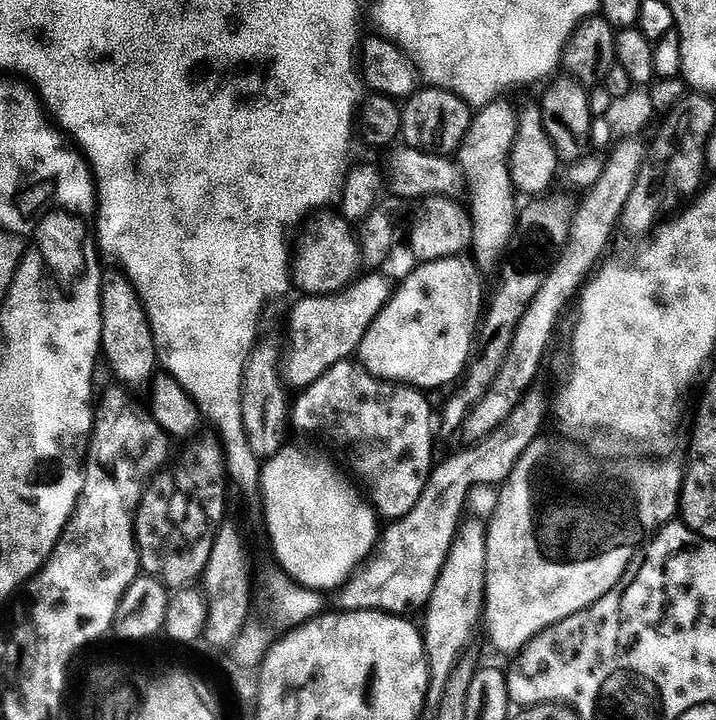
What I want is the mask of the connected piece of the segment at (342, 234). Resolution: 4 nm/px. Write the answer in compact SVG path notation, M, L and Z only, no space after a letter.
M328 214L317 215L303 229L304 237L301 238L300 245L295 245L294 248L292 276L295 287L301 288L300 292L305 297L338 295L361 278L360 267L364 268L366 264L361 237L354 224L340 214L324 215Z

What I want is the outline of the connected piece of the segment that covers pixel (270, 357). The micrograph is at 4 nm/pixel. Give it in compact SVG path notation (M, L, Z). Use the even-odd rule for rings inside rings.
M263 348L253 352L247 364L240 401L242 402L243 426L247 432L251 449L257 459L267 460L282 448L282 442L280 442L276 429L281 426L283 419L284 421L287 419L290 402L286 400L288 376L283 376L286 356L283 353L274 355L270 349Z

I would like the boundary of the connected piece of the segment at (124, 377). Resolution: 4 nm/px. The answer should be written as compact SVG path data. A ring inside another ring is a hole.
M109 271L104 277L102 342L100 343L102 356L105 361L108 359L113 374L125 384L121 384L125 389L147 389L158 372L158 353L154 334L136 287L128 281L123 271L115 271Z

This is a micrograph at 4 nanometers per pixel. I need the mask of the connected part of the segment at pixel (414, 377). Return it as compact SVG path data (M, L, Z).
M467 255L451 256L445 260L429 260L421 263L420 268L416 268L404 281L400 284L400 289L396 293L391 293L387 307L381 309L373 320L373 324L366 330L365 336L360 342L358 349L359 363L364 365L368 372L374 374L382 380L390 380L400 386L411 386L421 390L429 390L428 388L444 388L447 384L455 385L457 381L465 375L465 371L473 359L474 351L472 352L472 339L476 336L476 319L486 312L486 300L484 304L484 276L480 273L480 268L472 260L467 260Z

